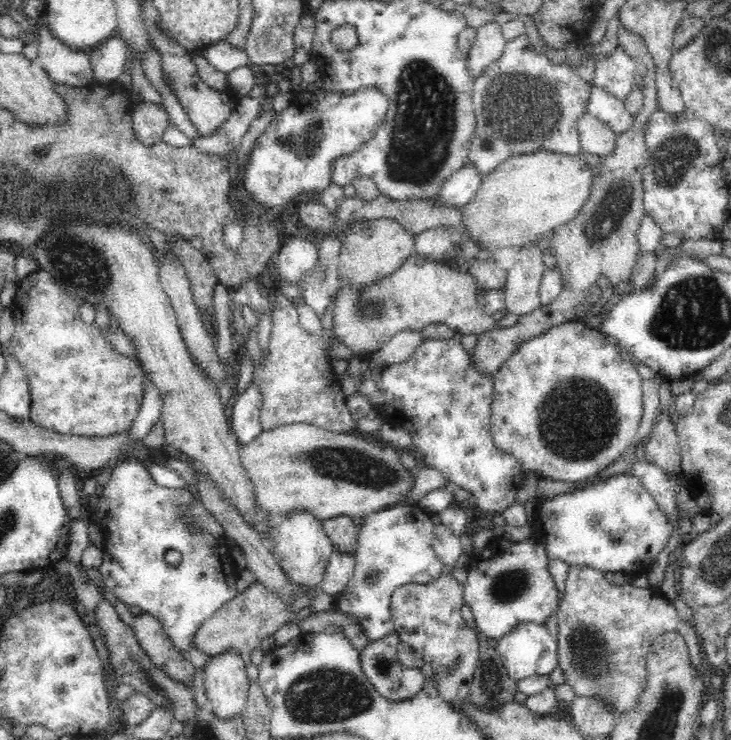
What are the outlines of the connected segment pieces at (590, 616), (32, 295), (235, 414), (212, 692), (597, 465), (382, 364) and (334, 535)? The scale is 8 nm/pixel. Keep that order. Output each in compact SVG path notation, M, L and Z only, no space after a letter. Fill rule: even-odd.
M570 565L565 586L561 589L560 602L556 612L558 624L557 666L562 669L564 683L574 689L575 697L600 697L614 711L615 723L620 715L636 706L638 694L644 690L647 680L646 656L655 638L668 631L676 631L684 637L689 650L689 657L694 665L704 659L701 641L690 621L680 617L674 605L670 605L659 588L644 589L630 583L612 585L606 575L599 570Z
M44 270L20 279L14 304L10 307L16 330L10 345L1 350L18 361L26 371L32 406L29 420L36 426L75 437L112 437L128 431L138 408L142 406L145 370L138 359L117 352L99 328L85 324L79 308L80 300L64 292L64 288Z
M253 380L245 391L237 396L232 406L231 432L243 445L248 445L263 431L259 420L260 403L261 394Z
M234 647L210 655L202 672L209 710L222 719L230 719L247 711L251 681L240 655Z
M580 320L559 323L550 327L550 330L535 335L524 342L494 374L493 374L493 398L490 415L490 432L494 444L507 454L513 455L525 470L535 472L540 479L552 479L578 484L590 477L602 474L603 470L612 465L614 461L625 453L634 442L640 428L643 414L643 390L642 377L634 366L634 360L627 357L618 347L608 344L606 335L598 330L589 328Z
M400 330L379 352L369 357L369 366L381 370L410 360L424 342L424 336L417 330Z
M335 515L322 521L324 532L333 544L333 550L353 554L358 546L358 526L349 515Z

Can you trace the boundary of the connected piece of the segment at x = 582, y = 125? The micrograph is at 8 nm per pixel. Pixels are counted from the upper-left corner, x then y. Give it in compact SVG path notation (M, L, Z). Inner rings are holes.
M588 112L578 118L577 131L580 135L581 150L588 154L604 157L610 154L615 146L617 134L612 132L605 122Z

